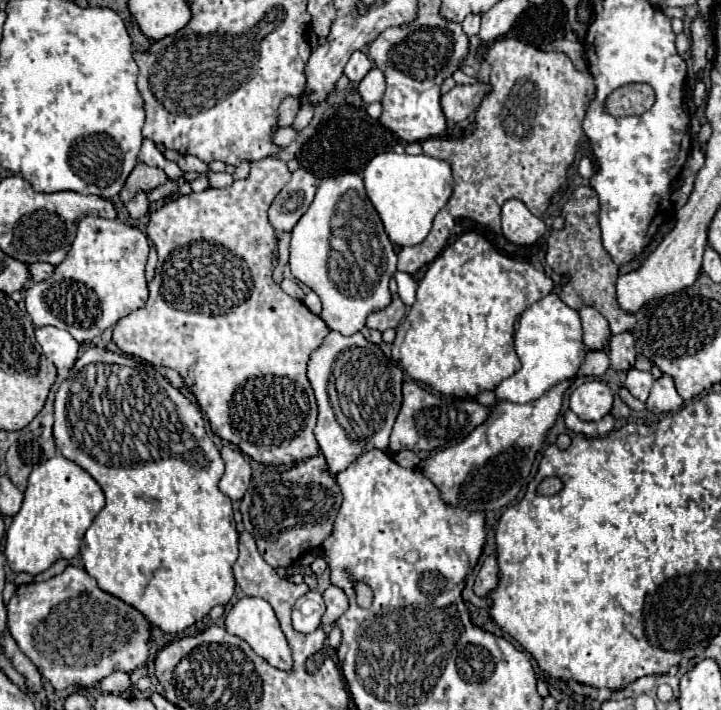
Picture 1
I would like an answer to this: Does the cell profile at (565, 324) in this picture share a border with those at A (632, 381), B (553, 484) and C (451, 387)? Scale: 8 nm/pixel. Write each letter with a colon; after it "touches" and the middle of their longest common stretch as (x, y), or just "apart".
A: apart
B: apart
C: touches (517, 358)

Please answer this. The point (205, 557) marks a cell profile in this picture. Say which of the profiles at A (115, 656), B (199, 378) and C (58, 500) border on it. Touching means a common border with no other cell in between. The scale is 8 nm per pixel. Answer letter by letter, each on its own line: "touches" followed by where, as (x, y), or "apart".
A: touches (116, 596)
B: touches (141, 360)
C: touches (97, 484)

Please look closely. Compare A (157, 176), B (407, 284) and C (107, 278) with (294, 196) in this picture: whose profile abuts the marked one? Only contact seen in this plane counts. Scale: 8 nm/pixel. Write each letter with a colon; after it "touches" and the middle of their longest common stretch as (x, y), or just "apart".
A: apart
B: apart
C: apart

